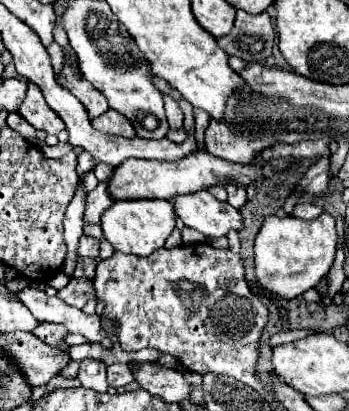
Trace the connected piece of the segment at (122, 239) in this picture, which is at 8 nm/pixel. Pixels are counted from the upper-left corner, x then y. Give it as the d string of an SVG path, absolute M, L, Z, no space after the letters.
M138 199L138 201L116 201L102 215L102 231L104 239L120 253L132 253L138 257L146 257L152 251L164 247L164 241L176 229L176 213L170 201L162 199Z

